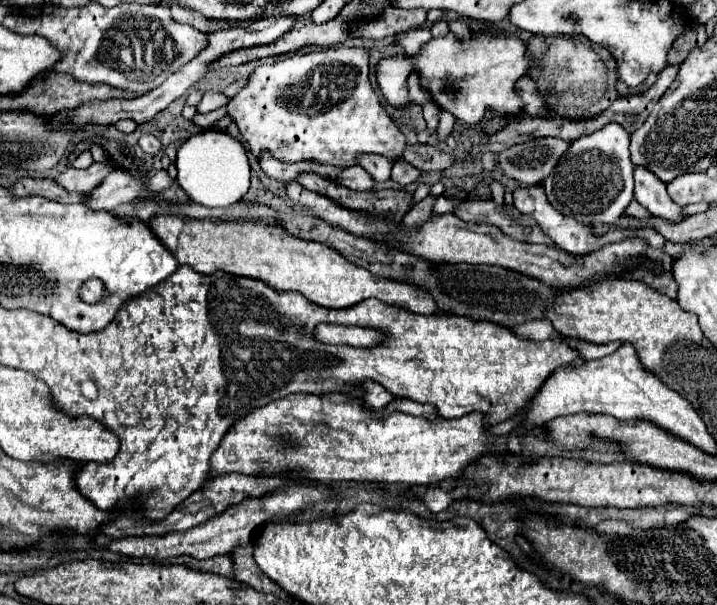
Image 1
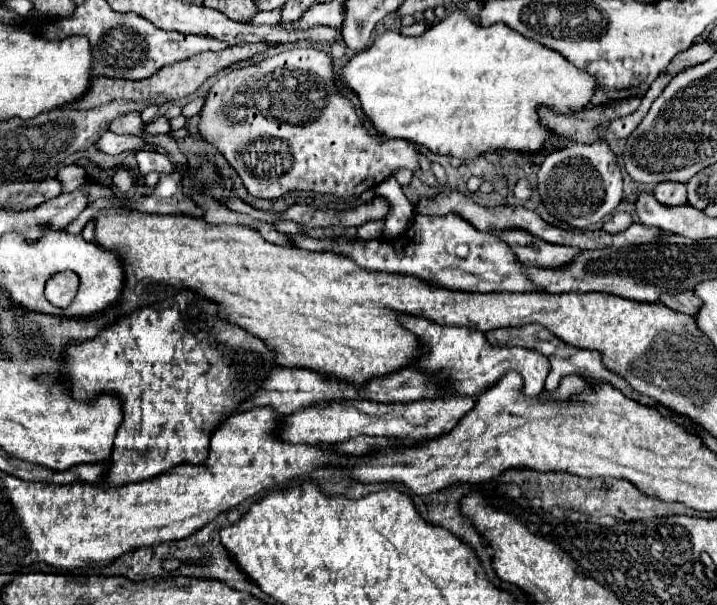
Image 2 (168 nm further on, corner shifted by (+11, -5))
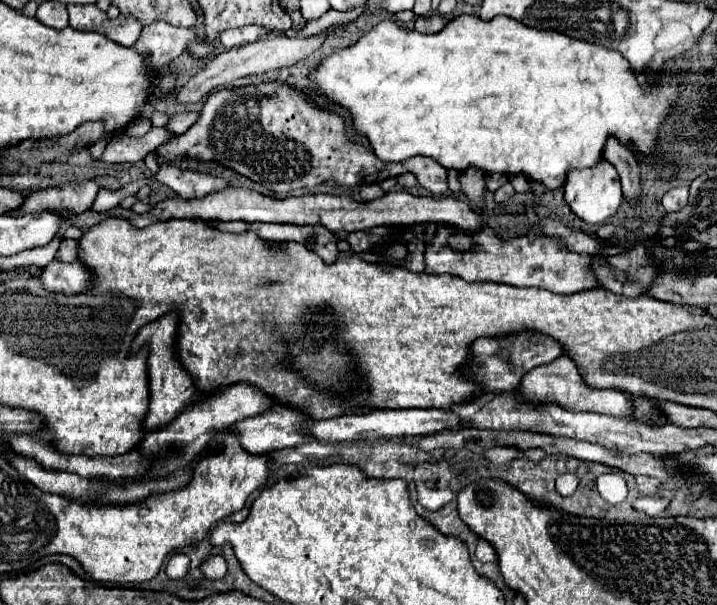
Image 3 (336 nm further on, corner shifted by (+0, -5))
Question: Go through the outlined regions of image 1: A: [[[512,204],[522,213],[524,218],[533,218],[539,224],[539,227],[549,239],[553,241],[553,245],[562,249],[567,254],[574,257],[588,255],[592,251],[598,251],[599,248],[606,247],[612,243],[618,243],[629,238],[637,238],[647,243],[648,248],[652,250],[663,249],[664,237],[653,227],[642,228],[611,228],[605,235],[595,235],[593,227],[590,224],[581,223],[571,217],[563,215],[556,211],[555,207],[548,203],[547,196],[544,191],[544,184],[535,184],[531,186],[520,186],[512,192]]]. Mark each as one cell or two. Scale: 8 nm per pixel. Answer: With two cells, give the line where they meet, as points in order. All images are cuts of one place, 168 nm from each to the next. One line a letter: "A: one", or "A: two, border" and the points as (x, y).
A: one

